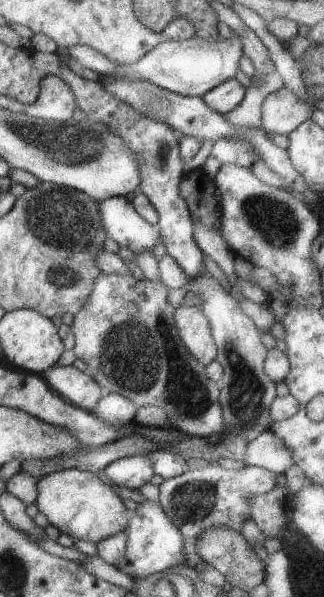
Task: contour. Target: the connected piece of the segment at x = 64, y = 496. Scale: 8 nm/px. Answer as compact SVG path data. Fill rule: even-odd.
M68 468L39 479L38 487L37 504L40 511L48 516L49 523L61 533L98 545L102 540L126 532L129 528L132 513L118 489L104 483L96 473Z

